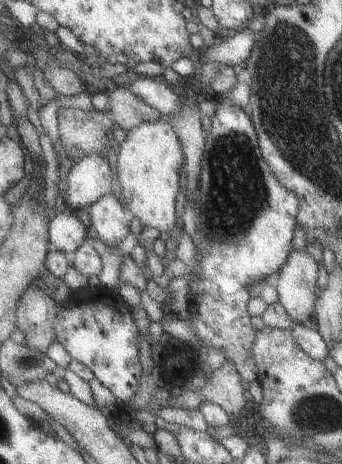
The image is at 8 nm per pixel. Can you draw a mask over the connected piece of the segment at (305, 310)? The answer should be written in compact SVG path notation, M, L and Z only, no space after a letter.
M292 249L274 280L278 302L296 324L308 323L314 313L318 270L307 250Z

